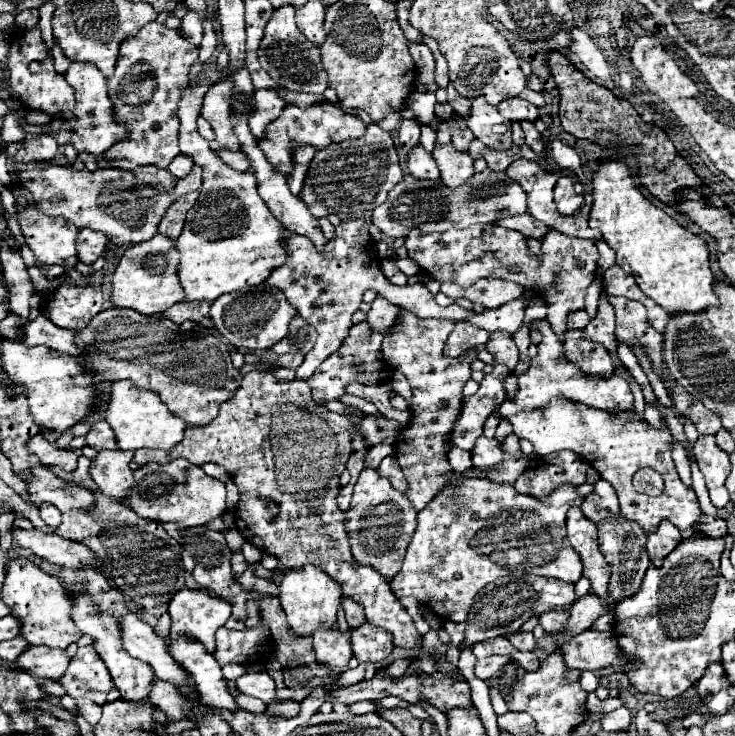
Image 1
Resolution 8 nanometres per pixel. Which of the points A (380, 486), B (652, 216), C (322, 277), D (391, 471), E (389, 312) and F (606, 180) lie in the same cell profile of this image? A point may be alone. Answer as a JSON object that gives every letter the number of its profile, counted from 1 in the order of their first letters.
{"A":1,"B":2,"C":3,"D":4,"E":5,"F":2}

